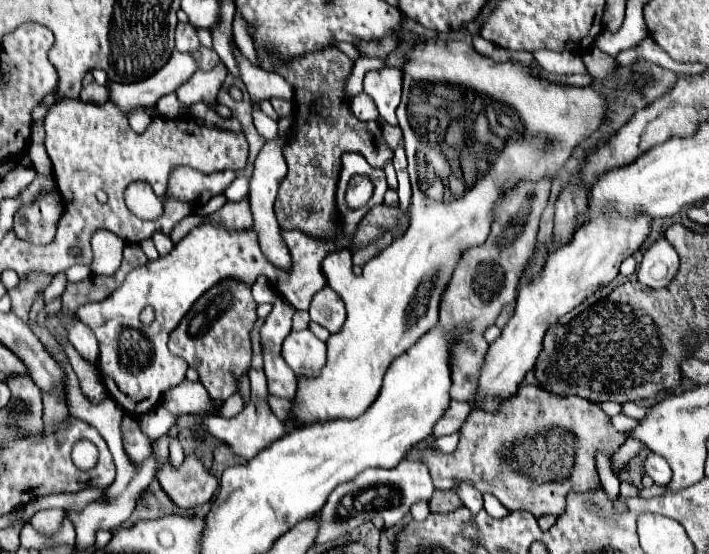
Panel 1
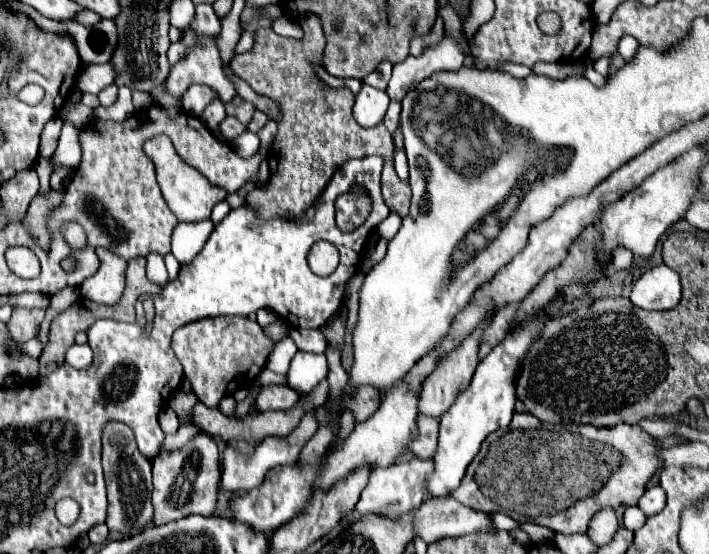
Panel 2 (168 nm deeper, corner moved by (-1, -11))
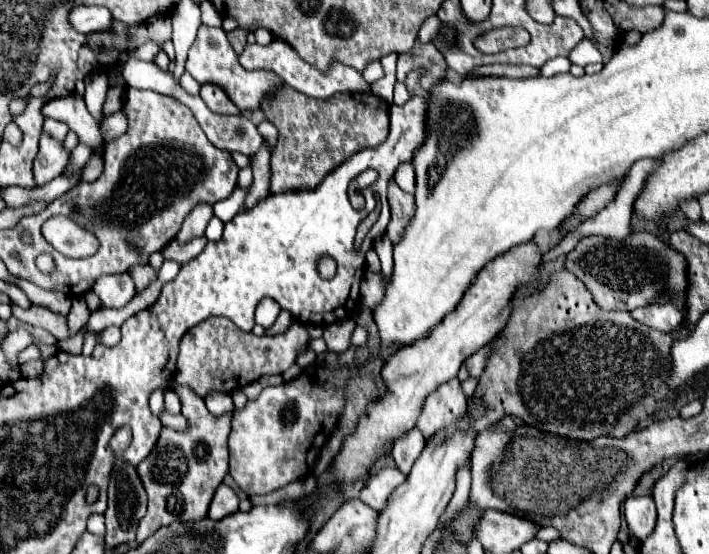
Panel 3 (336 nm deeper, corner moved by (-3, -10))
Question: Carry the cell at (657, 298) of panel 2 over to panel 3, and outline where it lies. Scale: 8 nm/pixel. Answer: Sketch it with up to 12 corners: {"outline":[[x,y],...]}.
{"outline":[[671,301],[631,315],[659,331],[675,331],[683,313]]}

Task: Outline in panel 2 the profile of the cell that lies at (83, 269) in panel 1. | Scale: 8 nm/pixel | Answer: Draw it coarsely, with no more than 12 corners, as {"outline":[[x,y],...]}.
{"outline":[[75,288],[51,296],[47,322],[69,308],[77,298]]}

